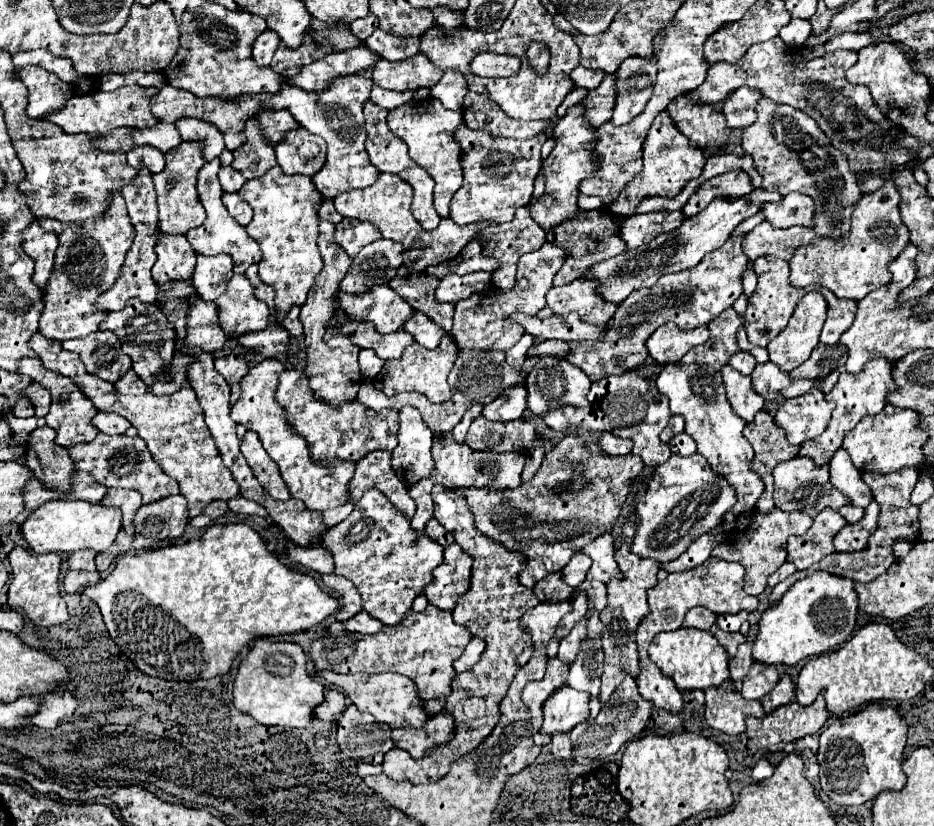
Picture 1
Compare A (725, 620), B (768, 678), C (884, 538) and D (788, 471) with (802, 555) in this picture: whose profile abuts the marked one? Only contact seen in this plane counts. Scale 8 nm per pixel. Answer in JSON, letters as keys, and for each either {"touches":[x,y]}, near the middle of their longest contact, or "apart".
{"A":"apart","B":"apart","C":{"touches":[821,559]},"D":{"touches":[824,508]}}

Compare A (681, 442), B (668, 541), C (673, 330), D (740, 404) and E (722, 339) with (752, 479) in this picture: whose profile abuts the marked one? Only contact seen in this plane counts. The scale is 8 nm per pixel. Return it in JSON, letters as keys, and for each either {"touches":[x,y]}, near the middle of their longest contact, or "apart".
{"A":{"touches":[692,439]},"B":{"touches":[726,481]},"C":{"touches":[669,361]},"D":{"touches":[728,400]},"E":{"touches":[700,364]}}

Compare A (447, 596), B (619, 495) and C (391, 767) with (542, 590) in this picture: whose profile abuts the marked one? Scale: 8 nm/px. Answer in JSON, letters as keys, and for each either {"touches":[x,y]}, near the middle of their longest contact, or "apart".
{"A":"apart","B":{"touches":[547,575]},"C":{"touches":[536,594]}}

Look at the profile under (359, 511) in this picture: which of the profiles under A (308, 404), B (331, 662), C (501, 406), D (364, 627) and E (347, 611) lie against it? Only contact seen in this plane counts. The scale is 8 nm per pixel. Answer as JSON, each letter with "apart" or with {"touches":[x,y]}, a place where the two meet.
{"A":"apart","B":{"touches":[399,621]},"C":"apart","D":{"touches":[373,616]},"E":{"touches":[354,585]}}

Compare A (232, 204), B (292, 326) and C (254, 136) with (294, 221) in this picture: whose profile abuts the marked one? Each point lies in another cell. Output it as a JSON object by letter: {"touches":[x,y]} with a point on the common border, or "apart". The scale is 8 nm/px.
{"A":{"touches":[248,205]},"B":{"touches":[289,311]},"C":{"touches":[262,174]}}

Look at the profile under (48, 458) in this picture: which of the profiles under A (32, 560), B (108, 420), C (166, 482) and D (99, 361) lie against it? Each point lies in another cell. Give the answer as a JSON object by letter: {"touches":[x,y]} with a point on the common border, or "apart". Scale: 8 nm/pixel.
{"A":"apart","B":"apart","C":{"touches":[71,459]},"D":"apart"}

